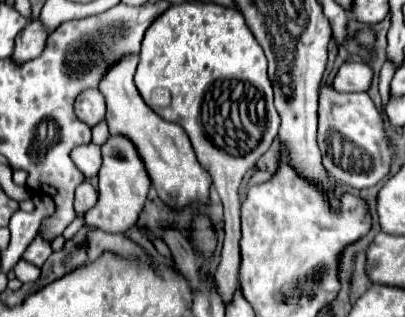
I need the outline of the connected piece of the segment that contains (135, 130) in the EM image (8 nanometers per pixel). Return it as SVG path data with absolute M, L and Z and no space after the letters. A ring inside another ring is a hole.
M128 54L120 58L116 64L108 68L108 72L104 72L98 84L98 90L106 98L108 128L110 132L128 136L136 144L140 158L144 160L144 166L148 168L148 174L152 178L152 184L158 190L158 196L166 204L174 208L182 208L184 204L190 204L190 202L206 204L212 176L208 176L208 170L196 160L196 154L192 152L186 132L178 124L166 122L156 112L152 112L148 104L144 104L134 84L134 72L136 72L138 60L140 60L138 54Z

